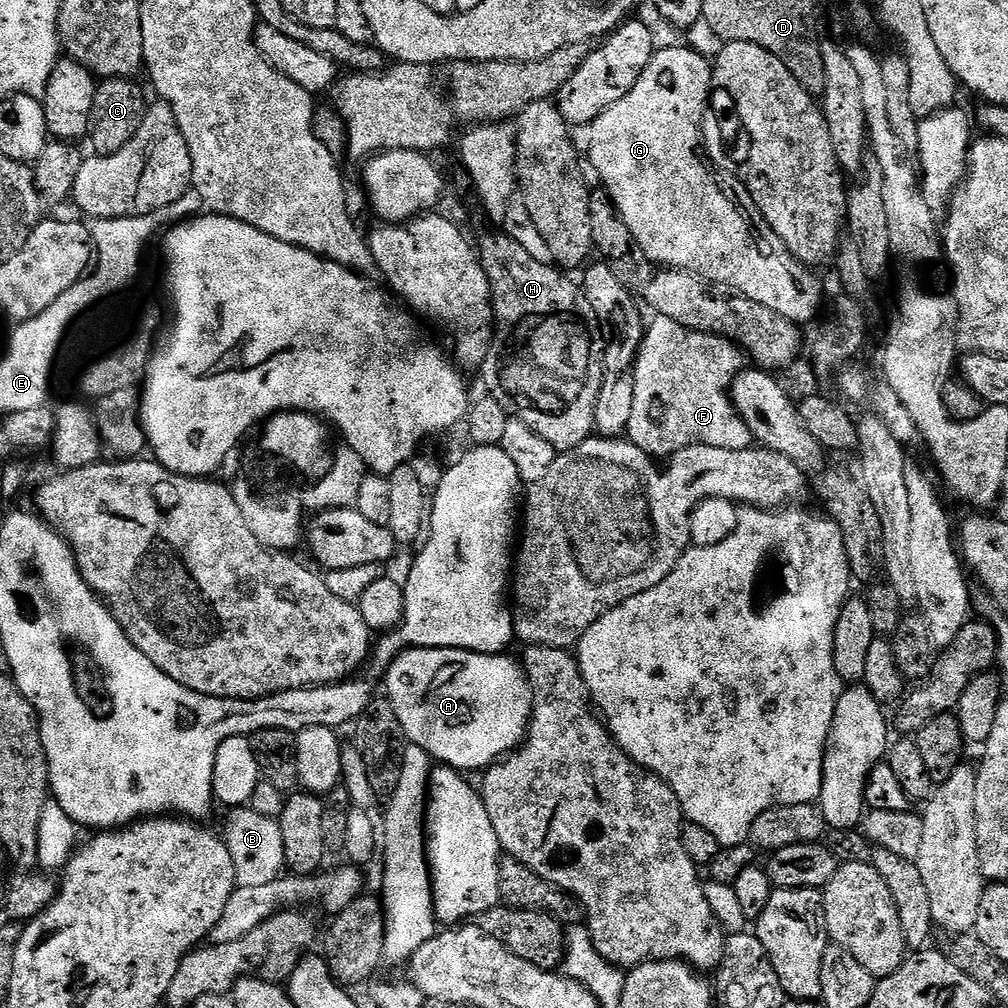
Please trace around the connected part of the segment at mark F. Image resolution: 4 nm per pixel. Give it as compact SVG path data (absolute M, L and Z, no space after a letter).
M656 316L653 321L653 324L651 321L647 325L640 352L636 355L636 366L632 374L634 410L630 410L627 439L653 458L667 458L678 450L695 444L718 446L718 450L746 450L753 447L750 430L746 422L742 422L742 418L736 415L736 408L730 399L732 379L746 364L741 349L725 336L695 332L665 316Z

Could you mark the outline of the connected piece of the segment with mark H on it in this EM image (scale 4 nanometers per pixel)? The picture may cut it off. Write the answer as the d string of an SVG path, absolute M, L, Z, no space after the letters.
M488 232L481 238L478 243L478 255L480 257L480 265L488 279L488 289L492 292L492 310L494 320L506 320L502 326L512 326L520 314L524 314L524 310L528 312L554 312L554 310L582 310L589 312L592 308L590 302L586 302L586 294L583 287L579 283L576 284L571 280L571 275L565 274L559 267L552 264L543 264L534 258L530 258L530 254L526 254L526 250L522 250L522 246L518 246L518 242L514 242L514 238Z

